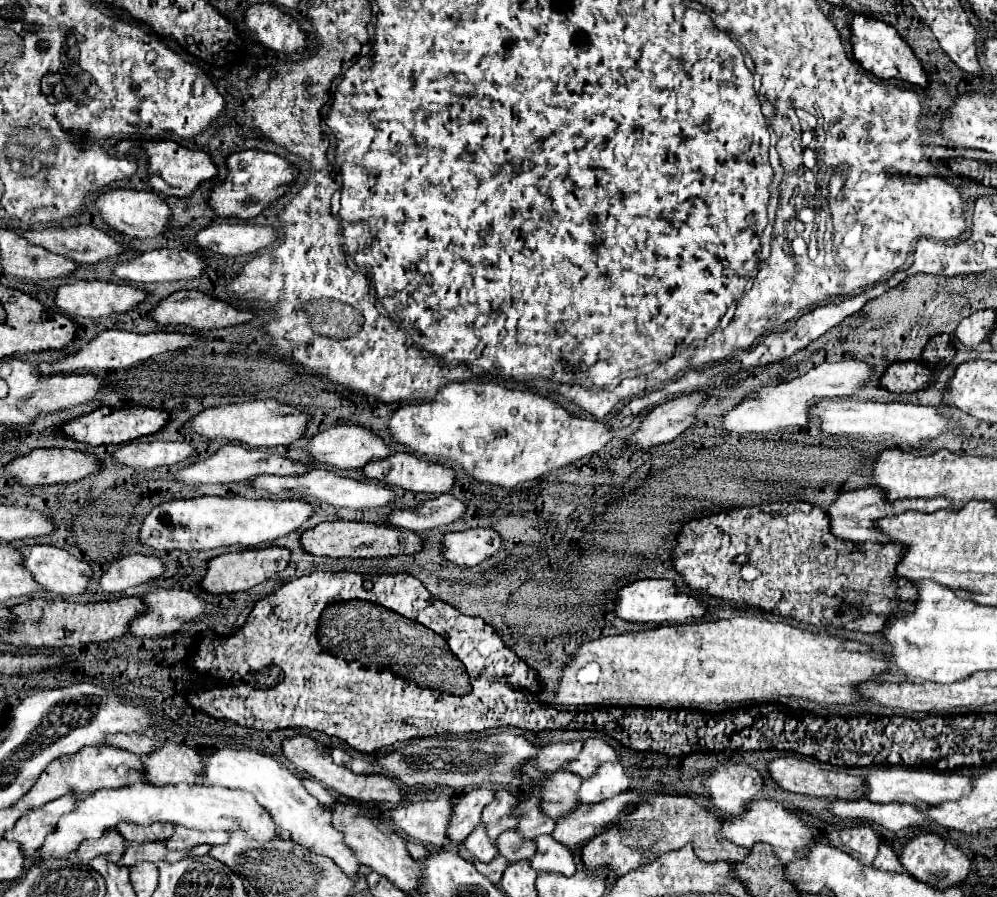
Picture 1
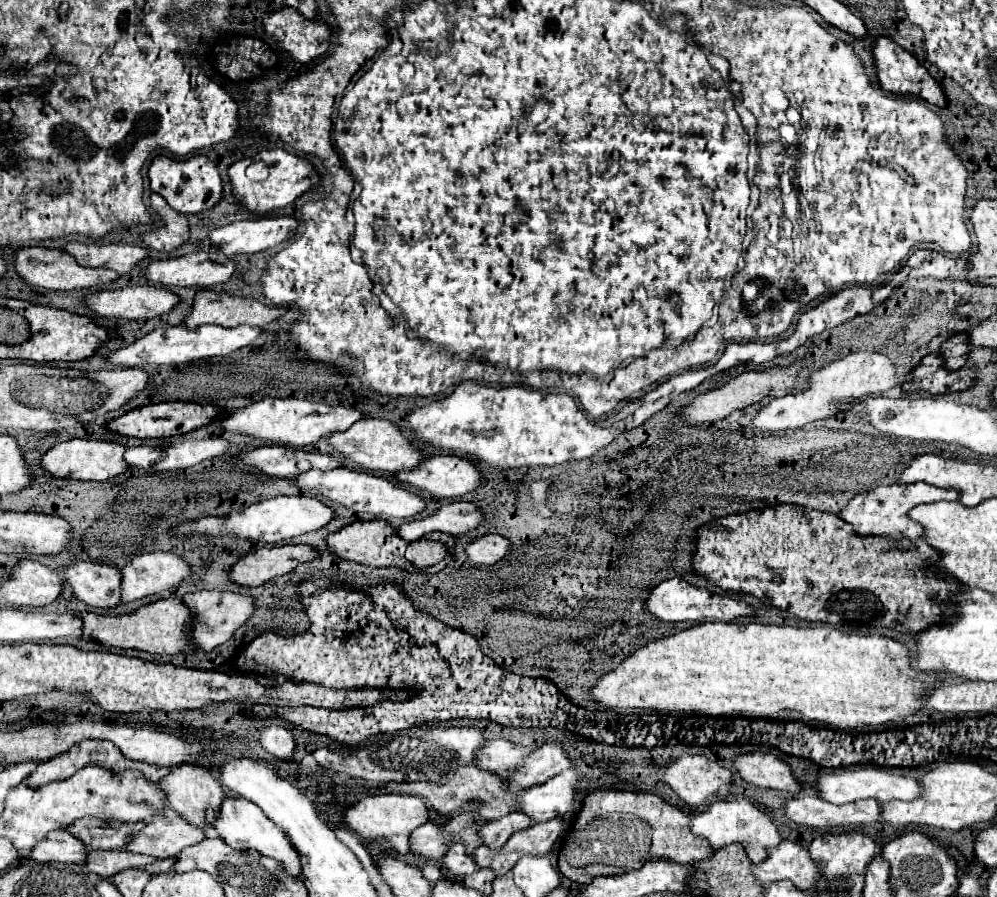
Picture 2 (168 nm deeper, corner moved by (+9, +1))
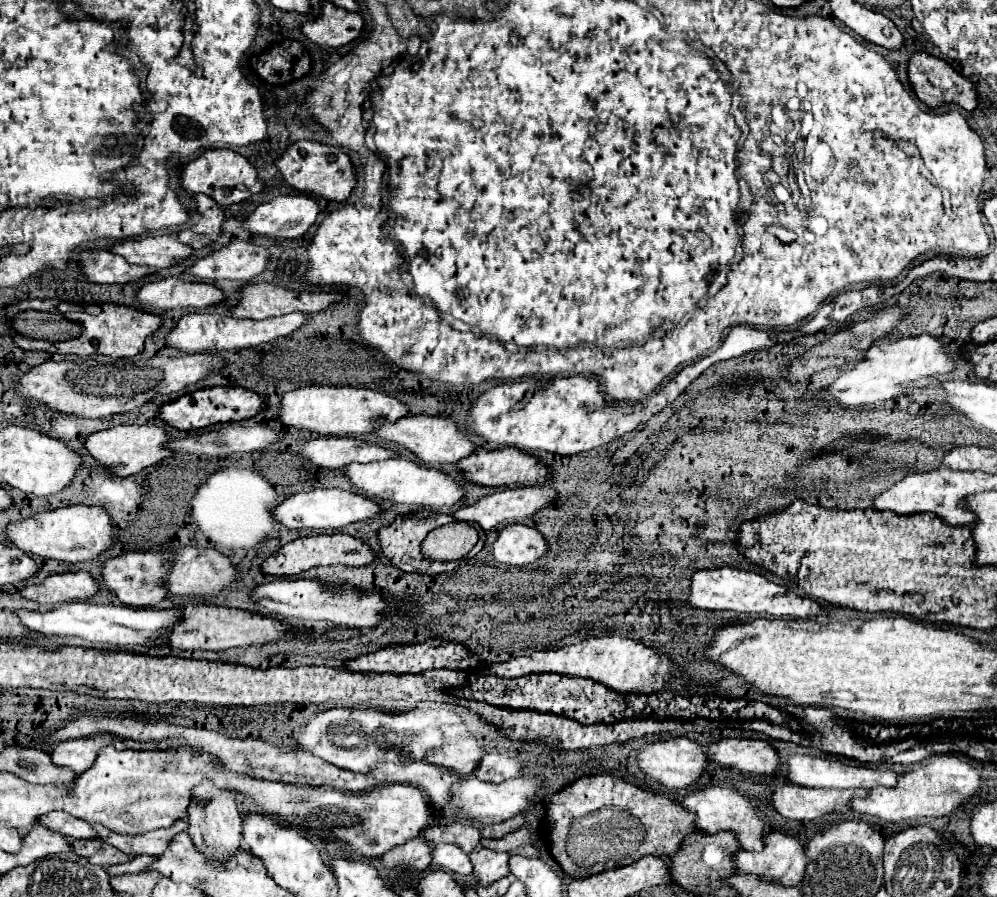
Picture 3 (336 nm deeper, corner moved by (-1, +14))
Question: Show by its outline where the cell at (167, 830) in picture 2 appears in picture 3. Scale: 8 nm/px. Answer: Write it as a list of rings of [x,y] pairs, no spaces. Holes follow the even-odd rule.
[[[176,820],[170,828],[166,830],[154,830],[154,832],[146,832],[146,834],[116,834],[108,828],[104,828],[102,824],[92,824],[98,832],[98,838],[104,840],[110,846],[116,846],[118,850],[126,852],[126,854],[152,854],[152,856],[160,856],[168,850],[172,838],[184,830],[188,830],[188,822],[186,820]]]

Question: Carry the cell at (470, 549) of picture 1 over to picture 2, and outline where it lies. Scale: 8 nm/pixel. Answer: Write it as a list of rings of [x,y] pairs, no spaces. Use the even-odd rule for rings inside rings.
[[[484,535],[466,547],[466,553],[474,565],[494,565],[510,553],[510,541],[502,535]]]

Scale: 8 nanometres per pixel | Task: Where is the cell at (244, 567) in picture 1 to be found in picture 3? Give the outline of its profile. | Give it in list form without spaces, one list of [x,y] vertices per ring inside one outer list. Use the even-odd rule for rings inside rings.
[[[316,534],[316,536],[304,536],[288,542],[282,546],[276,554],[268,556],[262,564],[262,572],[272,576],[296,576],[308,568],[314,566],[330,566],[330,564],[348,564],[348,566],[364,566],[374,560],[372,550],[358,538],[352,538],[348,534]]]

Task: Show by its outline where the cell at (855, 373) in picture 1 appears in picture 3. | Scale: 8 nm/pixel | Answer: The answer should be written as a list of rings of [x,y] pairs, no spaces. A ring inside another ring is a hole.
[[[920,334],[914,338],[882,338],[874,340],[872,346],[864,352],[864,360],[858,362],[852,370],[846,370],[840,374],[836,382],[832,382],[828,388],[822,388],[818,396],[824,400],[836,400],[842,402],[844,406],[852,406],[852,400],[858,404],[868,402],[868,390],[872,392],[884,392],[888,396],[904,396],[910,394],[914,388],[914,382],[920,380],[922,376],[938,376],[946,374],[954,368],[950,358],[944,354],[940,342],[930,336],[930,334]],[[876,388],[876,390],[874,390]],[[858,390],[858,392],[856,392]]]

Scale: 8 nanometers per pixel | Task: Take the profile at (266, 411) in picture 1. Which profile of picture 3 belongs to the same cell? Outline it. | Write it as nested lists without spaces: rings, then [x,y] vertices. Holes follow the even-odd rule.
[[[304,386],[280,396],[278,422],[292,428],[304,428],[320,436],[360,436],[374,428],[374,418],[384,416],[388,422],[406,416],[408,408],[382,392],[352,386]]]

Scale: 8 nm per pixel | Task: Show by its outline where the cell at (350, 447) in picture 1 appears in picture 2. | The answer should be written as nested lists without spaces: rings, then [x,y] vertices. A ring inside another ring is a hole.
[[[360,419],[356,421],[348,431],[344,433],[334,433],[328,437],[330,445],[340,451],[340,455],[350,463],[350,465],[360,465],[362,469],[372,469],[380,473],[400,473],[400,471],[410,471],[416,469],[424,461],[424,451],[410,443],[408,437],[402,435],[400,427],[392,421],[384,419]]]

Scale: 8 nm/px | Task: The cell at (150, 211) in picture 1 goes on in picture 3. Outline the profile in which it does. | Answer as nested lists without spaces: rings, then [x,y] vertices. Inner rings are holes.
[[[194,194],[192,198],[196,202],[200,222],[190,228],[180,230],[178,240],[190,248],[204,248],[218,240],[220,230],[222,230],[224,210],[218,208],[218,204],[212,198],[208,198],[206,194]]]

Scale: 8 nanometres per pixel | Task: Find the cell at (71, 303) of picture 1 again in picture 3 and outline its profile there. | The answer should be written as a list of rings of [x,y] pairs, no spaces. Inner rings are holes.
[[[162,278],[138,288],[136,298],[158,310],[172,308],[206,308],[224,300],[224,294],[206,282],[184,282],[178,278]]]

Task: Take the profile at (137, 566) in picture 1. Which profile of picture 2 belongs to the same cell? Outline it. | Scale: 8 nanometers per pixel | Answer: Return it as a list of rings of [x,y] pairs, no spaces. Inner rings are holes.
[[[146,553],[122,569],[122,601],[138,601],[178,587],[190,577],[190,565],[176,553]]]

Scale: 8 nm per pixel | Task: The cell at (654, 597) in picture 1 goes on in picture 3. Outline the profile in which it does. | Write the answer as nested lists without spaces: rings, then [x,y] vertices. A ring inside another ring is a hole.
[[[708,568],[698,570],[690,578],[690,592],[688,604],[694,608],[708,608],[708,610],[734,610],[734,612],[764,612],[774,618],[810,618],[824,614],[816,600],[808,596],[798,596],[784,586],[778,586],[756,572],[744,572],[736,568]]]

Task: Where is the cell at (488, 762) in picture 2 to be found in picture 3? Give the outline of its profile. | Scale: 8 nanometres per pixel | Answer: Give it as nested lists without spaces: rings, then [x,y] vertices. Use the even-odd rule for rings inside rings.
[[[464,724],[444,726],[444,746],[428,752],[426,760],[452,768],[460,776],[472,774],[484,756],[482,740],[472,736]]]

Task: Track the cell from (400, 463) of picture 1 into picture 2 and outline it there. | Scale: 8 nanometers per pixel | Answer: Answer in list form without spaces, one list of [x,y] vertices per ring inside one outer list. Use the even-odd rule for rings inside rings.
[[[428,457],[420,467],[412,471],[402,471],[396,475],[412,487],[424,489],[436,497],[462,497],[476,491],[482,483],[478,467],[470,459],[462,457]]]

